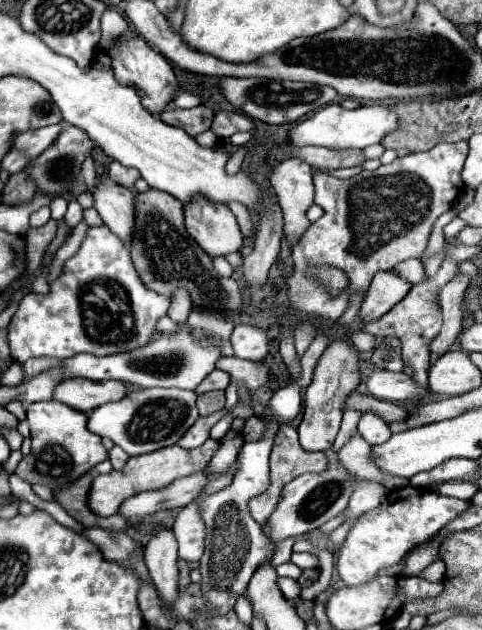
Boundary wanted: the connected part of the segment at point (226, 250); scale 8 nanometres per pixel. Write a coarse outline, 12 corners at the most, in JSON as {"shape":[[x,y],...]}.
{"shape":[[205,198],[185,204],[185,226],[211,258],[239,252],[233,212]]}

